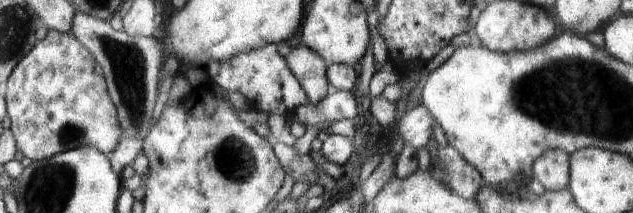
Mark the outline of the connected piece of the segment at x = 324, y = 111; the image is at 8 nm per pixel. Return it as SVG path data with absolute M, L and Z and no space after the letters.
M332 90L317 104L305 104L296 110L294 122L306 126L321 124L321 122L336 122L337 120L352 120L359 110L353 91Z

